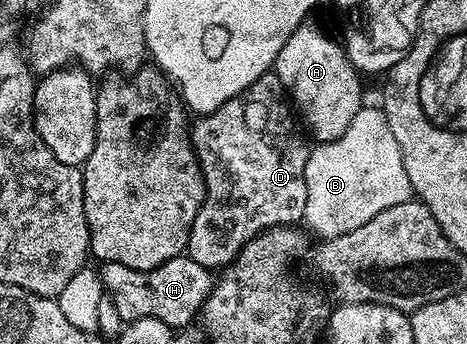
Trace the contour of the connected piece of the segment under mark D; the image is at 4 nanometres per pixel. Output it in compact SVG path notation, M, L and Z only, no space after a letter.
M274 70L265 72L236 98L224 102L224 106L206 116L198 116L195 121L190 128L190 147L193 148L202 171L206 196L190 227L188 255L200 262L200 266L222 270L233 264L246 243L256 239L260 233L269 228L297 225L305 217L308 202L306 163L310 157L311 145L306 144L302 137L303 129L296 119L286 87Z

